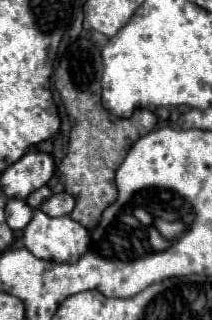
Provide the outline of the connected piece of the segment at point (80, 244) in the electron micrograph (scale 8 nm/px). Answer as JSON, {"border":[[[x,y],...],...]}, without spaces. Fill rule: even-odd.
{"border":[[[35,210],[31,222],[23,230],[25,248],[41,260],[77,262],[89,248],[89,230],[69,216],[51,218]]]}

